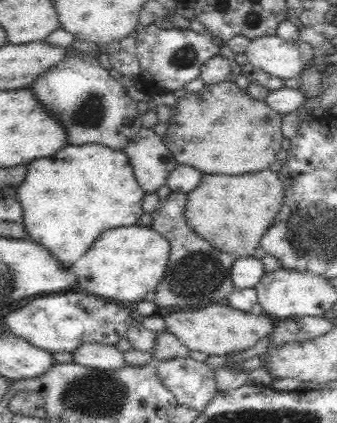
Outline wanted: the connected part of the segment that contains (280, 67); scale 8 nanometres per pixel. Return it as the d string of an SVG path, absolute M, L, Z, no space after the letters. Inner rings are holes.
M277 35L253 39L246 55L254 69L267 72L269 76L285 81L301 75L303 64L297 45Z

